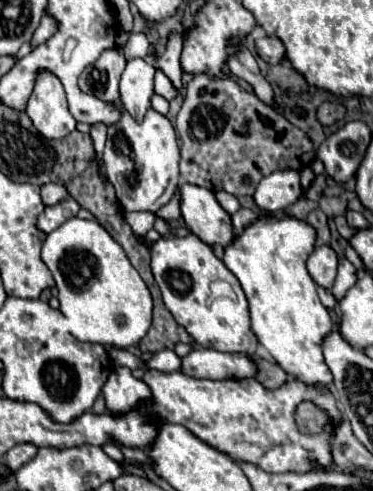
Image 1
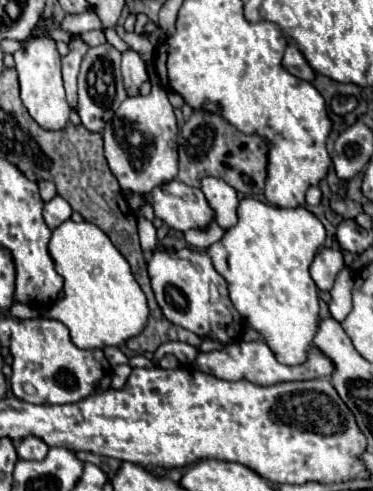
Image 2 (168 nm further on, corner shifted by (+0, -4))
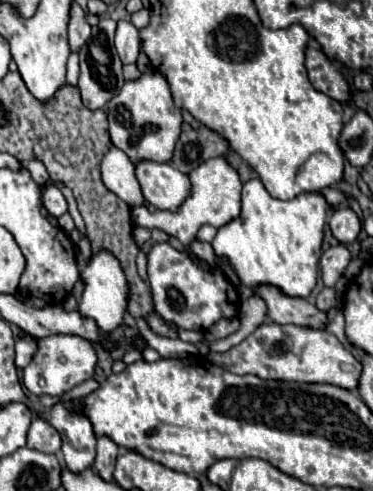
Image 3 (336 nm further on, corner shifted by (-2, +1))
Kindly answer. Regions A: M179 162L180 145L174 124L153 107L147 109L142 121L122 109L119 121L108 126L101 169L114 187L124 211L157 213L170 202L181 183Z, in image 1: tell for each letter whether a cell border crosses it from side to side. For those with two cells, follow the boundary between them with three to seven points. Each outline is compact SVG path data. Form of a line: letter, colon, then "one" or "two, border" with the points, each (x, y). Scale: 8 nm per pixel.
A: one

